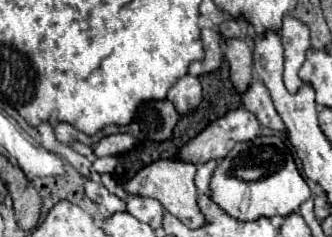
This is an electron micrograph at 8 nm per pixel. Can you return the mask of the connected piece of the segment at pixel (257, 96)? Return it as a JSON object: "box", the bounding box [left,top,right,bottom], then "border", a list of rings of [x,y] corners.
{"box":[242,81,286,131],"border":[[[260,81],[250,83],[248,91],[242,95],[242,103],[246,105],[246,109],[250,113],[254,113],[258,117],[262,127],[268,127],[268,129],[274,129],[274,131],[284,131],[286,129],[278,111],[272,105],[268,89]]]}

